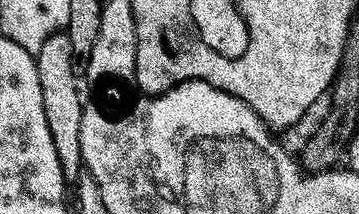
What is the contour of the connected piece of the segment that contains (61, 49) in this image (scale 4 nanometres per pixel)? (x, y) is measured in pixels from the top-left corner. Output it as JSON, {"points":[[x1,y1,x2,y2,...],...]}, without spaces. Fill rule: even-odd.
{"points":[[66,30,51,35,34,54,37,65,37,77,41,77,41,101,45,104,45,121,49,124,49,137,53,137,53,145,57,149,57,157,61,161,63,176,71,181,78,176,83,167,81,157,81,113,85,100,79,96,79,83,75,80,77,60,69,45]]}

